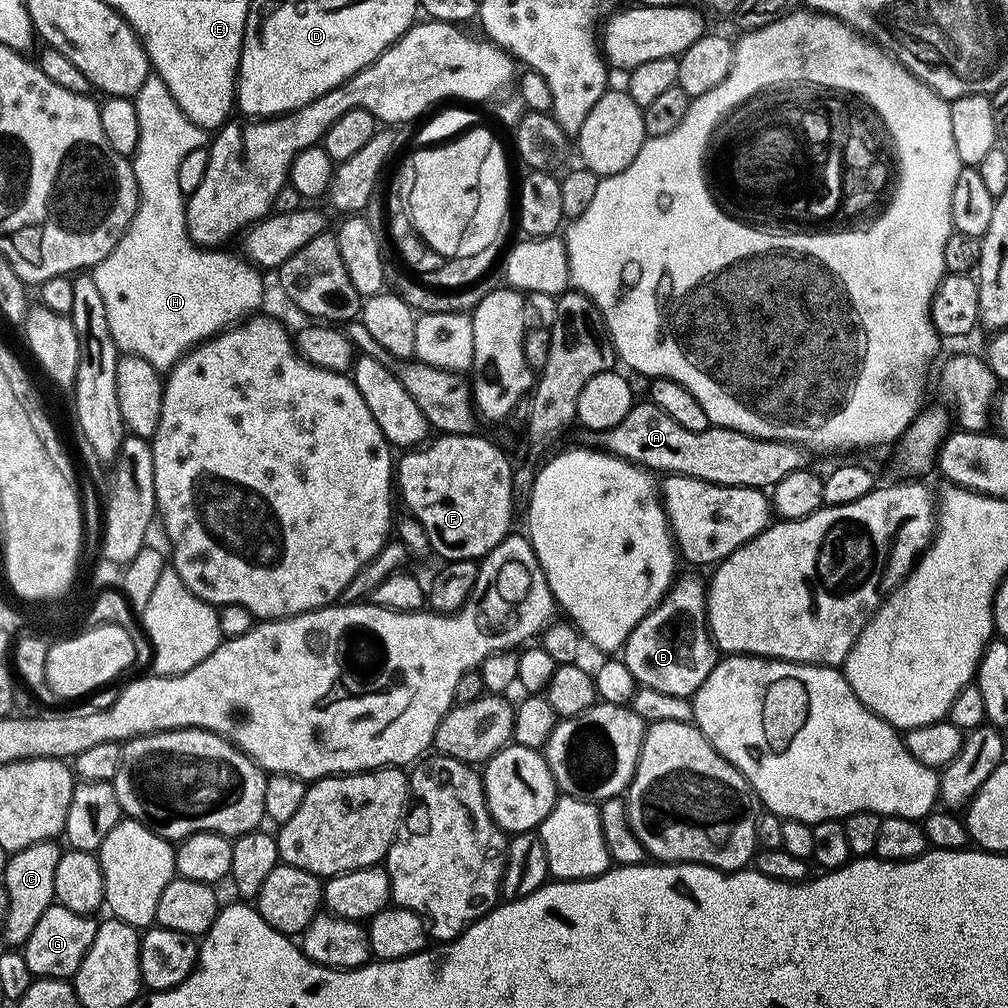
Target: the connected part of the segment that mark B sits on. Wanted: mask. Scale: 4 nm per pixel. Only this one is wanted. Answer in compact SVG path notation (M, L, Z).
M694 576L681 578L627 636L622 659L637 685L690 698L713 672L720 654L708 629L705 583Z

